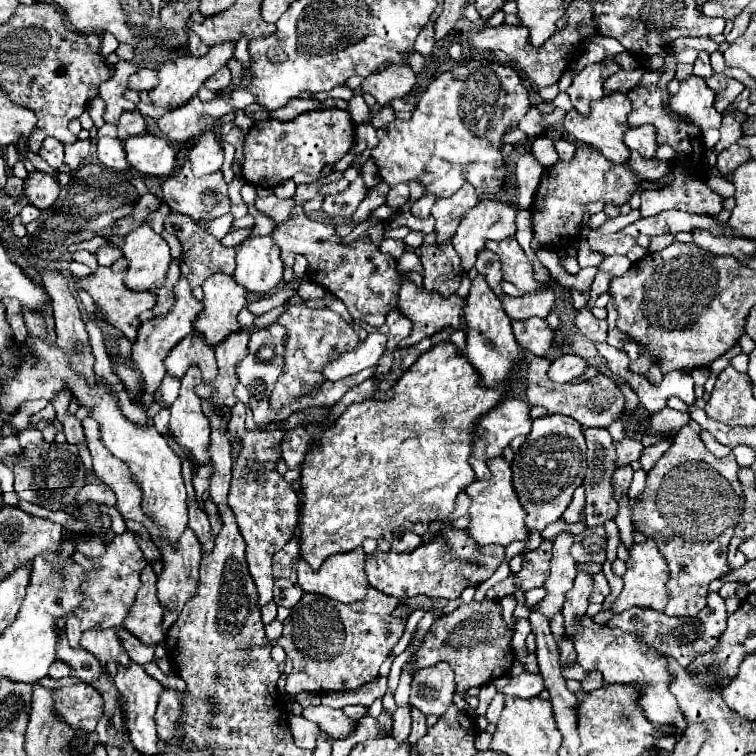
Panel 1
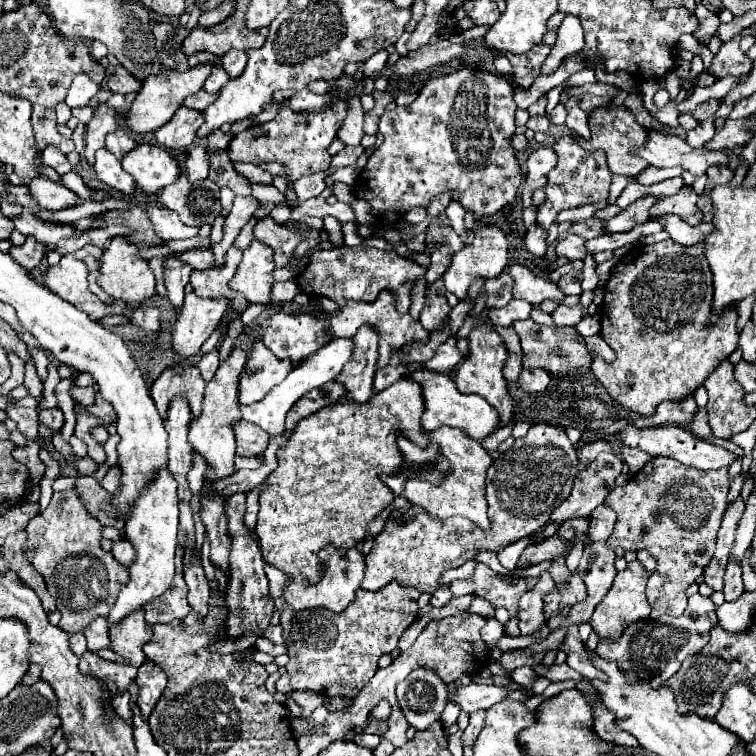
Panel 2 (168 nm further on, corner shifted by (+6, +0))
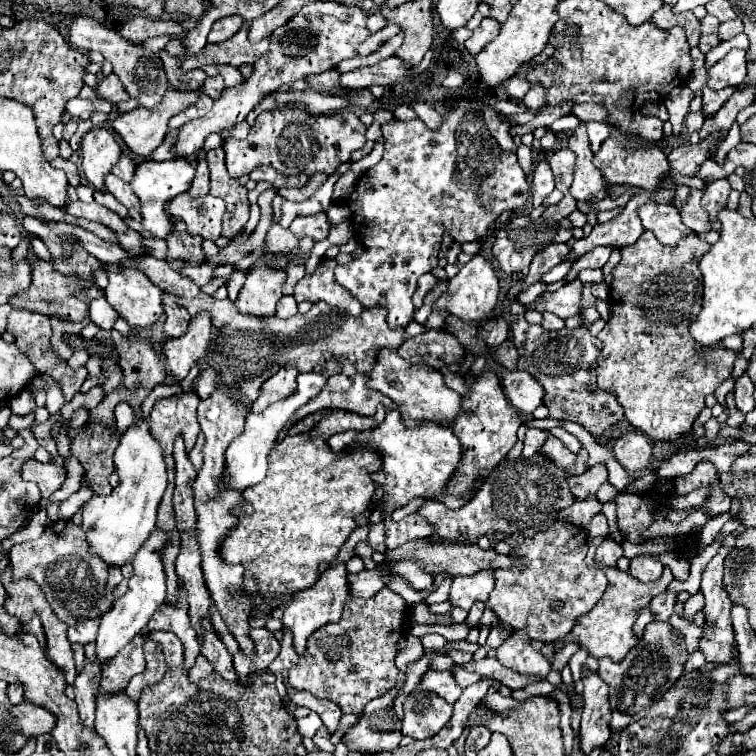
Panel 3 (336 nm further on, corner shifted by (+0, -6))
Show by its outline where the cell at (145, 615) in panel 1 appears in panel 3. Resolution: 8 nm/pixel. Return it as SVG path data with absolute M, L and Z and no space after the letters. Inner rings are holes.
M138 634L122 652L116 656L116 660L110 660L106 668L102 670L100 680L100 692L102 694L118 694L124 692L130 678L144 672L146 662L142 654L142 634Z

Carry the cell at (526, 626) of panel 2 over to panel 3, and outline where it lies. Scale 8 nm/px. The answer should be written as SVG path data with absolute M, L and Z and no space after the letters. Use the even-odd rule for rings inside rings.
M514 632L512 638L496 648L496 660L520 676L538 676L540 680L546 680L550 672L548 658L534 650L530 638L522 632Z

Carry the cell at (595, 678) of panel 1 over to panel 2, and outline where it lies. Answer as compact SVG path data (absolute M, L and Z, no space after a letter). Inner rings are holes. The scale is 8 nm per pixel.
M562 664L562 666L552 666L550 670L542 670L542 668L538 668L538 666L532 666L536 672L538 672L538 676L546 676L546 678L550 678L550 680L576 680L576 682L584 682L584 678L580 676L580 674L576 674L570 666L566 666L566 664Z

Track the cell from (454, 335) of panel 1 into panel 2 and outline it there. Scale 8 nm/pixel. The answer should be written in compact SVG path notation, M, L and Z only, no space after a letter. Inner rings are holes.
M450 336L444 344L438 346L436 354L426 362L426 368L432 372L448 372L452 368L456 368L462 360L462 354L456 348L456 338Z

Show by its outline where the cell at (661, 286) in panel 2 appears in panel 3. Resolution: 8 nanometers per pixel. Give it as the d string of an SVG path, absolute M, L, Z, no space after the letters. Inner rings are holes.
M644 230L634 246L620 248L622 260L612 272L614 282L608 298L612 316L598 334L604 342L596 368L598 386L608 392L616 392L626 420L652 440L676 442L680 436L686 436L704 408L704 398L732 374L736 352L720 348L714 354L700 356L694 352L694 338L688 332L688 324L694 320L702 304L702 274L698 272L698 260L708 250L710 244L700 240L696 232L686 234L674 246L664 246L650 230Z

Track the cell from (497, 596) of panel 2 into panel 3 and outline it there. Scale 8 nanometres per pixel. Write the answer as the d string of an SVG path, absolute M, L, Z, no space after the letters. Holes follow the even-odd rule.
M556 520L544 532L538 532L532 538L506 536L504 542L508 542L512 546L510 556L518 558L520 566L496 570L496 586L490 592L488 608L492 608L496 612L500 622L512 626L514 630L524 632L528 638L534 638L540 642L554 642L554 640L566 636L570 632L570 628L574 628L574 620L578 616L590 612L596 606L596 602L602 598L602 592L606 590L608 580L602 570L590 568L584 560L586 550L588 550L588 540L586 540L584 528Z

